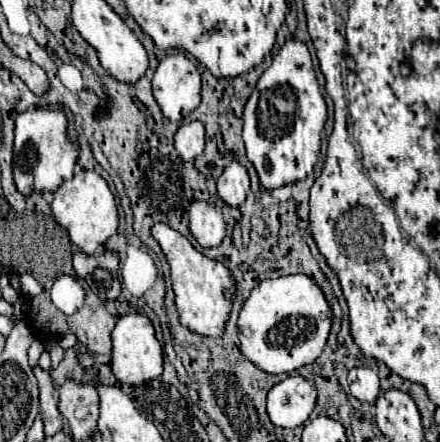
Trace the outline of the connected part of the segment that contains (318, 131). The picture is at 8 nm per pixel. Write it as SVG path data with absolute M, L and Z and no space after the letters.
M288 40L280 52L274 56L270 68L260 76L256 90L246 102L244 110L244 130L242 138L246 144L246 156L254 164L260 184L266 190L280 188L292 182L304 180L308 174L312 174L318 158L320 158L320 144L322 144L322 130L326 122L326 102L320 92L316 74L312 70L312 58L304 42Z

